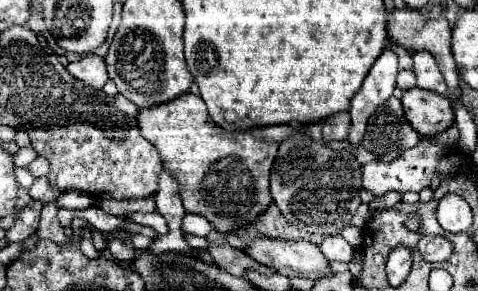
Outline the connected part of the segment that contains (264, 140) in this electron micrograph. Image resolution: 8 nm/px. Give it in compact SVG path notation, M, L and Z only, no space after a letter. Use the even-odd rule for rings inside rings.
M183 93L167 103L159 103L159 107L139 111L137 127L159 151L163 169L175 177L183 207L189 213L207 217L223 233L255 221L271 203L269 171L279 143L283 143L287 135L309 135L307 125L271 125L251 129L251 133L223 131L211 121L201 97L193 93ZM239 135L243 135L241 141Z

